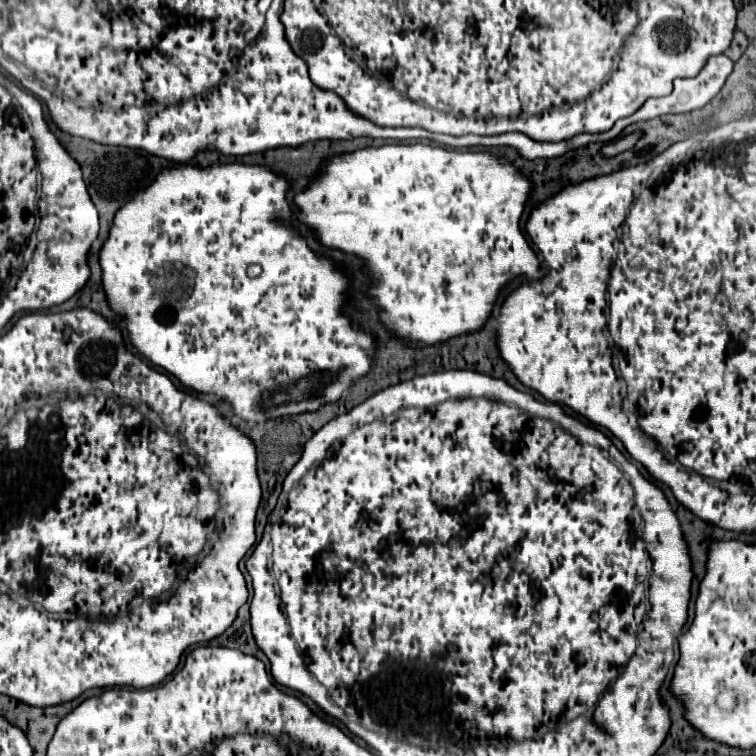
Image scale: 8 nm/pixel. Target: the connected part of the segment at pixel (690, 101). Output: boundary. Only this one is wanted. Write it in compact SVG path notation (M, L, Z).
M724 54L712 56L712 58L708 60L708 64L700 70L698 76L694 76L694 78L684 78L684 80L682 80L682 78L676 78L672 94L662 96L662 98L650 98L648 102L644 102L644 106L642 106L640 110L636 110L636 114L632 114L632 116L628 116L628 118L622 118L620 122L616 122L616 126L614 126L612 130L600 134L600 142L612 142L612 140L616 140L616 138L620 136L620 132L622 132L626 126L634 124L634 122L650 120L650 118L656 118L656 116L662 116L662 114L682 114L682 112L692 112L692 110L696 110L696 108L702 108L704 104L708 104L708 102L720 92L720 88L724 86L728 74L732 72L732 66L734 66L734 62L732 62L728 56L724 56Z

